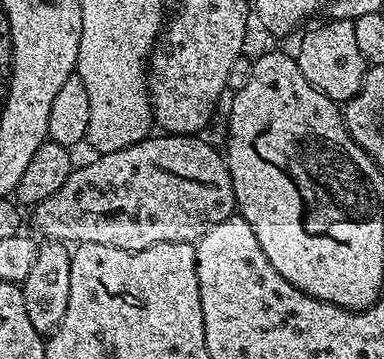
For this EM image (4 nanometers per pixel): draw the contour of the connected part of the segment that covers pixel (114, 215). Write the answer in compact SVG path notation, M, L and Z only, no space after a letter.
M151 134L124 150L95 155L91 164L75 167L52 198L33 205L33 231L50 242L116 246L129 252L164 242L194 244L236 212L223 153L198 139L194 134Z

